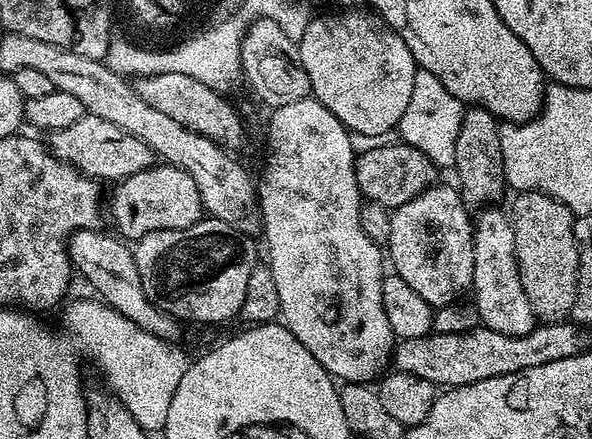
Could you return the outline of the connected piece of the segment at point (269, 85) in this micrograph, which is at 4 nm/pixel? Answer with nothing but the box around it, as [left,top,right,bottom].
[242,19,311,109]

